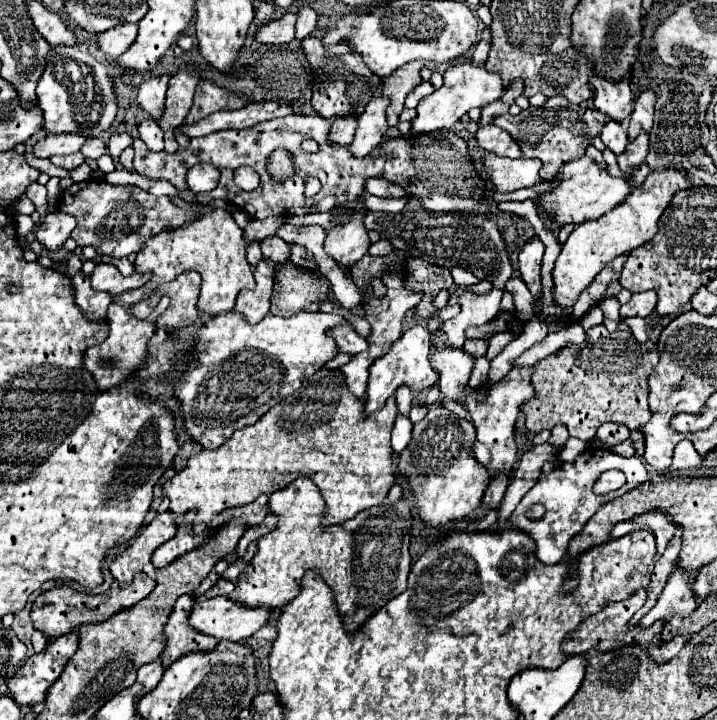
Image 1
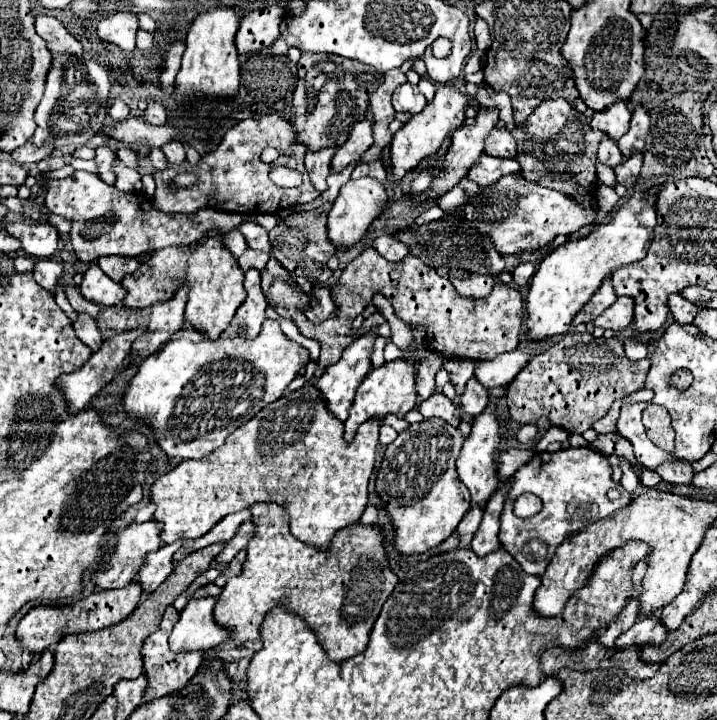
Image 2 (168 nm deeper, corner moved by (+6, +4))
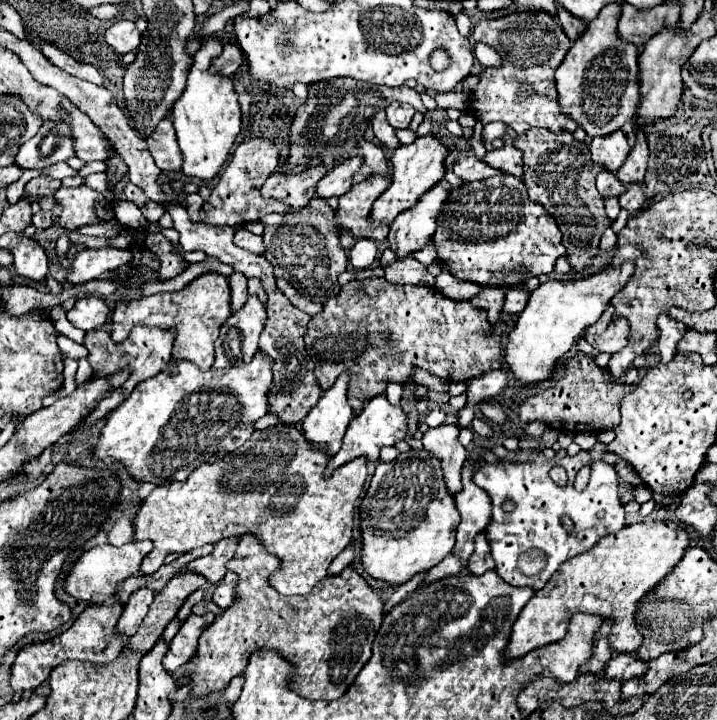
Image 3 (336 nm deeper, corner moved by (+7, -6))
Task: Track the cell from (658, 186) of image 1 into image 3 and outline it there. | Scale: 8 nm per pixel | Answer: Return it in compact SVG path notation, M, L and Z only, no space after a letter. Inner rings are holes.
M623 263L623 267L605 267L601 273L585 279L547 281L531 293L529 303L519 315L515 327L509 331L505 345L505 361L519 387L537 385L553 377L557 363L583 335L583 331L601 317L611 297L627 283L631 271L631 263Z

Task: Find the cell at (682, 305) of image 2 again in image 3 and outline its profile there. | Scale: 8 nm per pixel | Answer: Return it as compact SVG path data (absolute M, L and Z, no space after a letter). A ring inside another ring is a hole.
M663 313L657 319L657 327L659 327L659 345L657 345L659 357L661 357L661 363L669 363L675 357L675 347L679 339L685 335L687 327L683 327L683 323L667 319L667 313Z

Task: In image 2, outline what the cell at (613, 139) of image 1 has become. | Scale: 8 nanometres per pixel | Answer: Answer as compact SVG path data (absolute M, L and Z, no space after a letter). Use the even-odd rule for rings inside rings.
M608 135L602 137L600 145L598 145L598 159L610 167L616 167L620 161L624 161L624 155L620 153L620 149L616 147L616 141L610 139Z

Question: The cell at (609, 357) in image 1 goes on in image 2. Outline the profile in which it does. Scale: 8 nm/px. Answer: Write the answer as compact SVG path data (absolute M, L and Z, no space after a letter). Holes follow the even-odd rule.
M566 333L560 343L530 359L508 387L508 409L520 425L534 425L546 417L550 425L572 433L588 431L608 413L612 403L644 387L650 359L630 361L618 337L594 337L590 333Z

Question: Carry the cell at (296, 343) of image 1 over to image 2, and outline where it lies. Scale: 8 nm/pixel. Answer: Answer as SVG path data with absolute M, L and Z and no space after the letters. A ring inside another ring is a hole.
M266 319L262 331L254 339L238 335L226 339L208 339L204 331L190 325L188 329L180 329L176 337L164 345L164 349L150 355L140 365L140 371L130 381L130 387L124 393L124 409L130 417L142 417L146 423L152 425L158 437L158 445L172 461L202 459L210 455L212 449L224 445L228 433L244 425L268 403L280 399L284 389L308 361L310 351L300 343L286 339L280 323L274 319Z

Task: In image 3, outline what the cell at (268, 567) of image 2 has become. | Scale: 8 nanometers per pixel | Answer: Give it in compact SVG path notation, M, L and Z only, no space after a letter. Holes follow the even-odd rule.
M245 535L243 539L239 539L235 557L231 559L231 563L227 563L227 569L235 571L239 577L237 601L233 607L225 609L219 619L215 619L215 623L209 627L207 633L199 637L197 653L185 665L187 679L191 681L193 697L205 697L209 693L225 689L233 677L241 675L241 669L247 667L249 657L255 651L261 651L263 647L279 651L279 655L295 667L289 679L291 689L297 695L311 699L311 701L339 699L349 689L349 685L355 681L363 665L369 661L371 645L373 645L373 639L383 619L383 601L381 601L379 591L373 591L361 575L357 575L351 567L347 567L343 569L341 575L327 577L321 583L317 583L313 591L305 597L283 597L267 583L267 577L271 575L271 571L275 571L275 567L279 567L279 561L267 555L263 551L263 545L255 537Z

